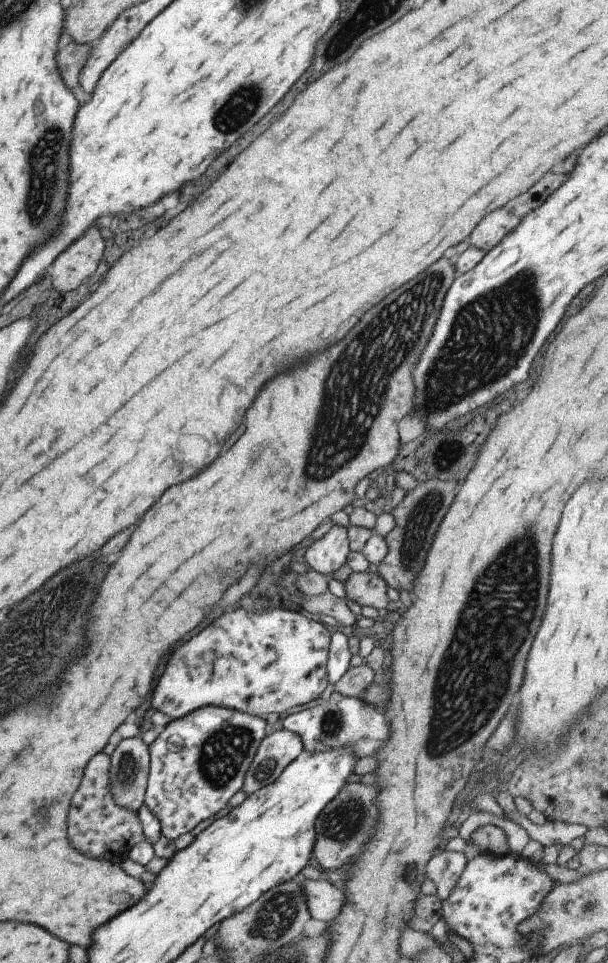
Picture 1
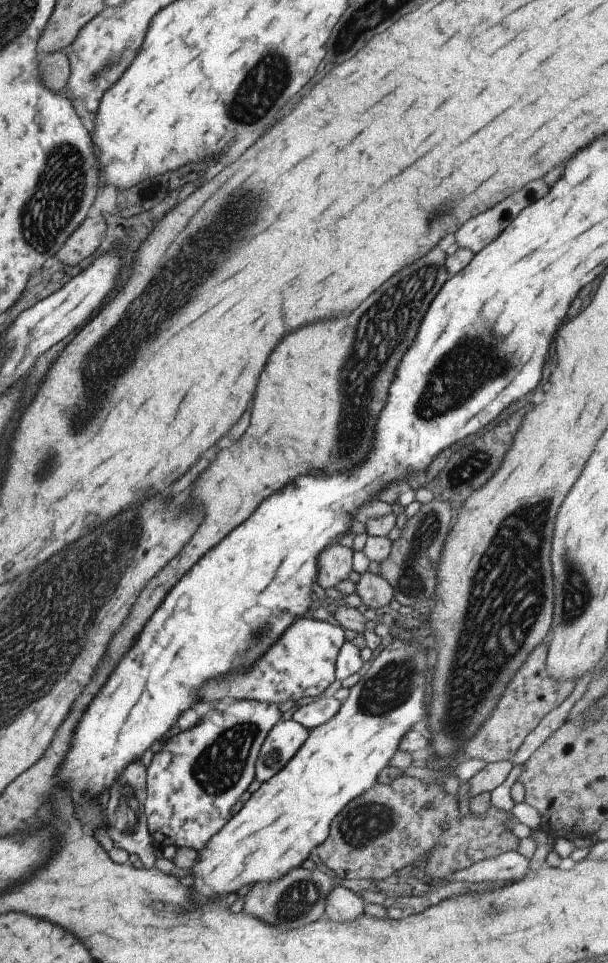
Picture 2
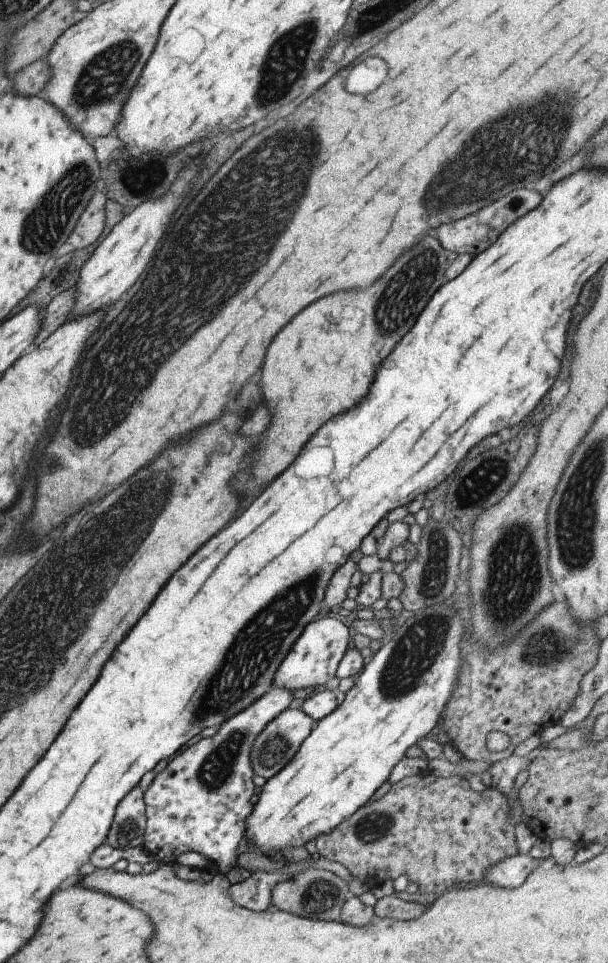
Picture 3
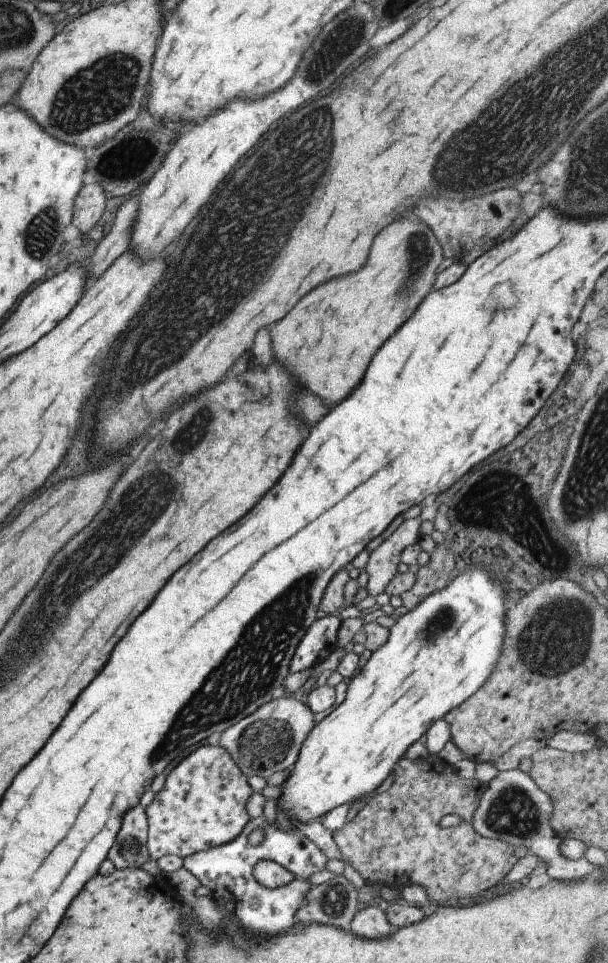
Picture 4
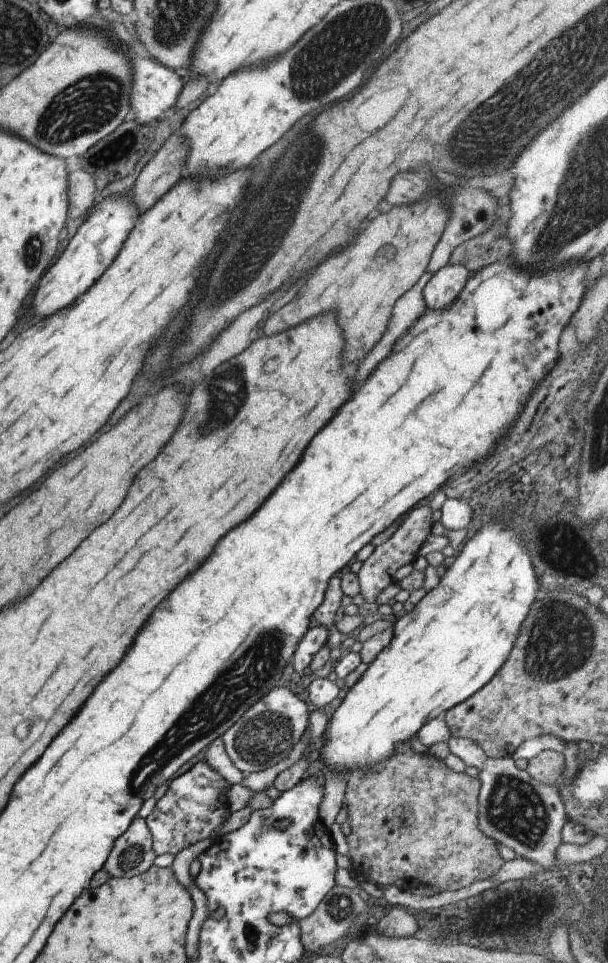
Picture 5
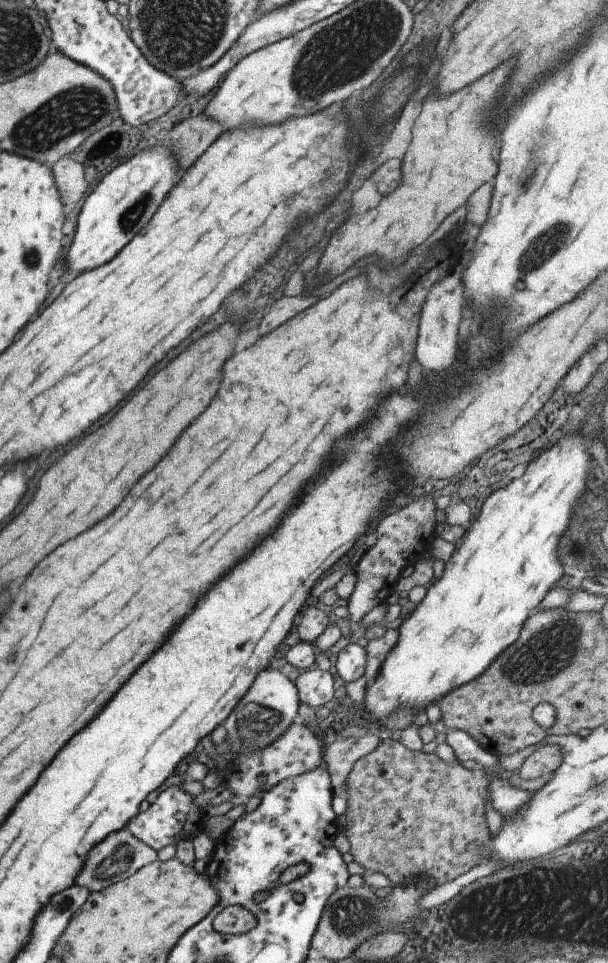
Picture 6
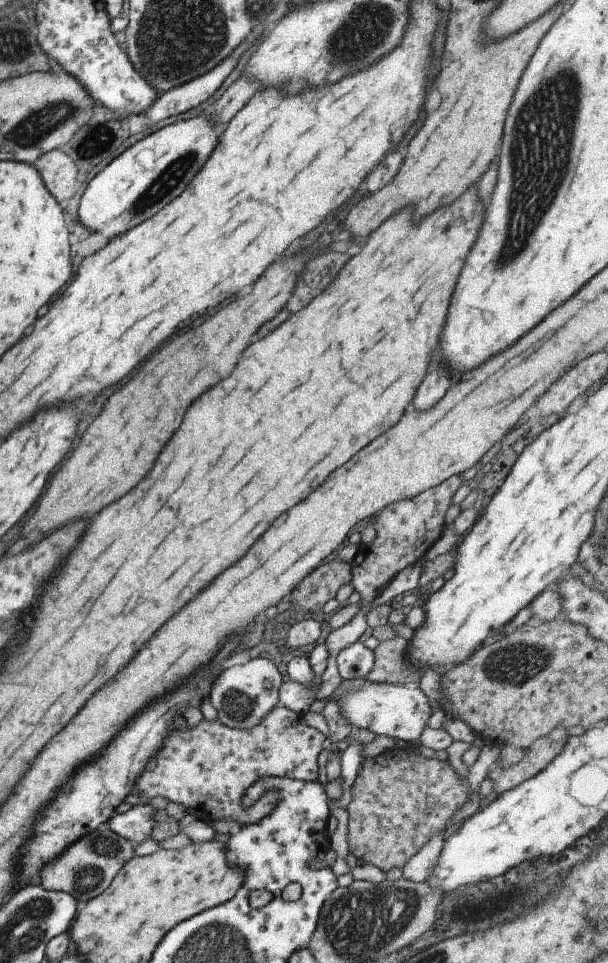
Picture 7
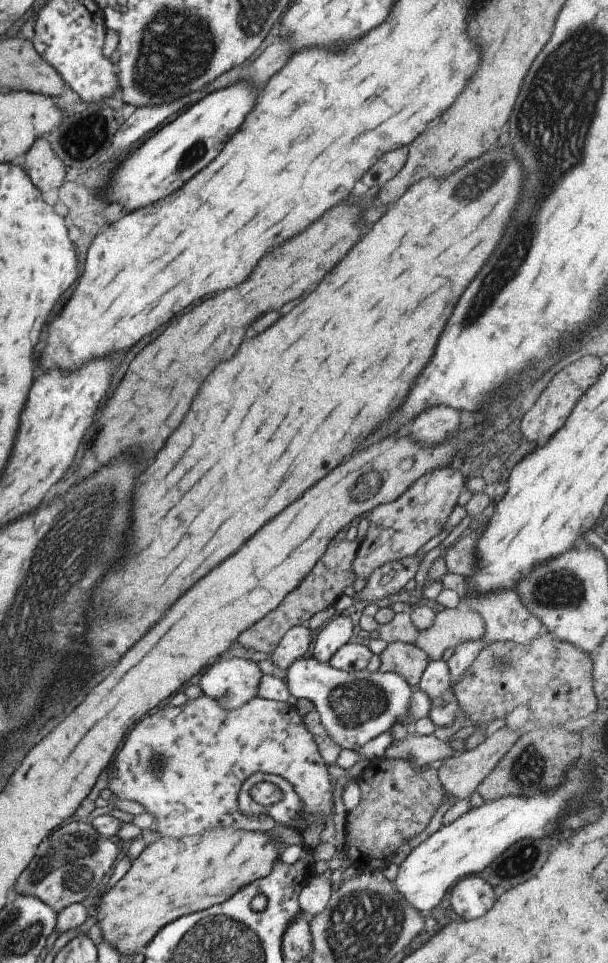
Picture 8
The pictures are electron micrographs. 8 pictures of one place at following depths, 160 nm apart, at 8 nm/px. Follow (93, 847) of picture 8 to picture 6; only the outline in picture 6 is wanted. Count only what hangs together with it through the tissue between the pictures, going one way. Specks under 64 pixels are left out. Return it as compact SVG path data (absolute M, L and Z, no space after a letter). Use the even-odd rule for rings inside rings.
M128 828L119 830L110 834L104 842L100 842L86 858L84 870L80 872L80 876L76 878L76 884L86 886L90 890L98 892L102 888L113 885L114 883L126 880L130 875L136 874L143 866L153 863L157 858L157 851L151 846L143 846L140 840L134 837Z

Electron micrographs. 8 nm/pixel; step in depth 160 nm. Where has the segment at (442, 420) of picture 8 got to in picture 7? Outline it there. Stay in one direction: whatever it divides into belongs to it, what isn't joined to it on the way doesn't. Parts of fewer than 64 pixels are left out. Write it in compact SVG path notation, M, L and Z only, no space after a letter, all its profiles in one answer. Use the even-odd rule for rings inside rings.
M432 360L430 362L430 370L428 370L426 378L422 380L422 384L420 384L420 388L418 388L416 396L414 396L414 402L412 402L416 410L418 408L420 410L432 408L432 404L446 394L446 390L450 388L448 374L450 372L442 366L440 360Z

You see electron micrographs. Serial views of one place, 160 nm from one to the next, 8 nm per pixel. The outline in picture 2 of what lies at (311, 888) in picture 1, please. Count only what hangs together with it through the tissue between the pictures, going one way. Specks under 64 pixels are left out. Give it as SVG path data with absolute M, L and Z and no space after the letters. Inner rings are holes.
M334 886L325 900L325 914L334 922L348 922L354 920L362 912L364 904L358 894L341 887Z

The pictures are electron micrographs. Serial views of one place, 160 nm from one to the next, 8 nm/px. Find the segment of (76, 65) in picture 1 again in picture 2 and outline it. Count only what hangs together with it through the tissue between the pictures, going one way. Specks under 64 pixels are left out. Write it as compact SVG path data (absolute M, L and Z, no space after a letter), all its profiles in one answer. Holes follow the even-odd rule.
M66 50L39 56L39 69L42 70L42 82L48 88L63 92L71 75L71 64Z

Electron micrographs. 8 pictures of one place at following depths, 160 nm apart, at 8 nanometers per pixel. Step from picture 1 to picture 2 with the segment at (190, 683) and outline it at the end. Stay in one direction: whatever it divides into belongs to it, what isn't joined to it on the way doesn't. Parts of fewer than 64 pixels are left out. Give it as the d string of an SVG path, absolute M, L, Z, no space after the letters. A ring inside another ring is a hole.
M300 616L248 670L238 670L208 682L202 688L202 702L234 698L278 706L282 702L316 698L335 680L336 657L346 641L345 636L344 628L332 620L321 621Z

